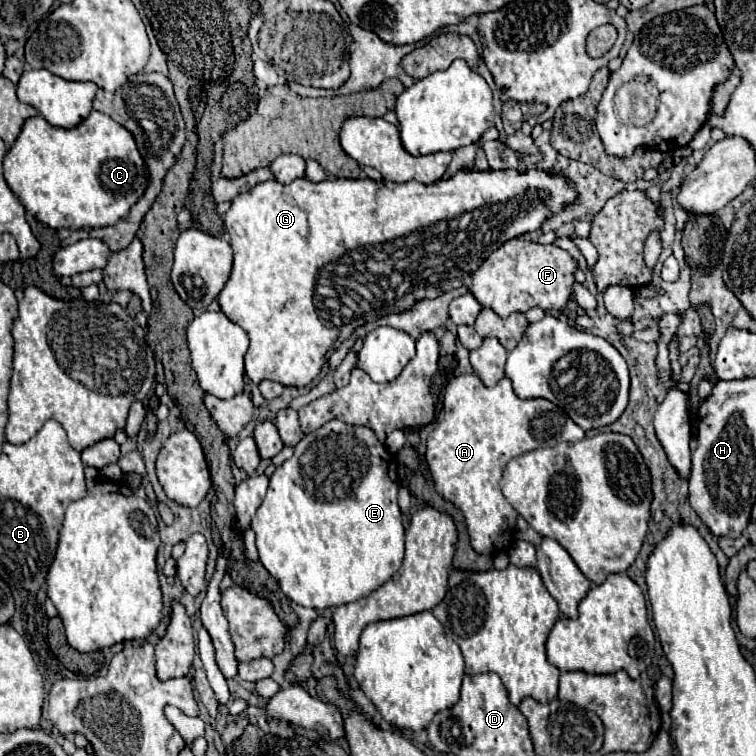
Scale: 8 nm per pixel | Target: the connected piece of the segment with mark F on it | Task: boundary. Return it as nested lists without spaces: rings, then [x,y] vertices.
[[[510,239],[500,249],[492,251],[490,257],[470,273],[472,287],[468,291],[482,307],[492,309],[500,317],[508,317],[516,311],[526,313],[530,307],[558,311],[570,299],[576,265],[576,259],[556,245],[536,245],[532,241]]]

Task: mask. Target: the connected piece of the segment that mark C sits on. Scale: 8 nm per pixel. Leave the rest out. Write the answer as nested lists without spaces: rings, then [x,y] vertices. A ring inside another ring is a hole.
[[[90,111],[84,121],[70,129],[54,127],[40,115],[26,119],[18,139],[4,157],[4,177],[26,211],[52,229],[114,225],[148,185],[134,137],[98,111]]]

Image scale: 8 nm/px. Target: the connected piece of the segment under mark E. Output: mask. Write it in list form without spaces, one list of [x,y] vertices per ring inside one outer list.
[[[342,421],[324,423],[314,433],[304,435],[302,441],[294,447],[294,455],[286,463],[282,463],[274,471],[274,475],[270,477],[268,493],[266,493],[262,505],[258,507],[256,515],[252,517],[252,529],[256,533],[256,549],[258,549],[260,563],[278,581],[278,587],[282,589],[282,593],[290,601],[294,601],[302,607],[312,607],[312,609],[322,611],[322,609],[328,609],[328,607],[340,607],[340,605],[352,603],[360,597],[366,597],[368,593],[378,589],[382,583],[386,583],[400,569],[402,559],[404,559],[405,530],[404,525],[402,525],[402,513],[400,513],[400,507],[396,503],[398,487],[400,487],[400,483],[398,483],[398,475],[396,475],[396,457],[388,453],[388,449],[376,439],[372,429],[344,425]]]

